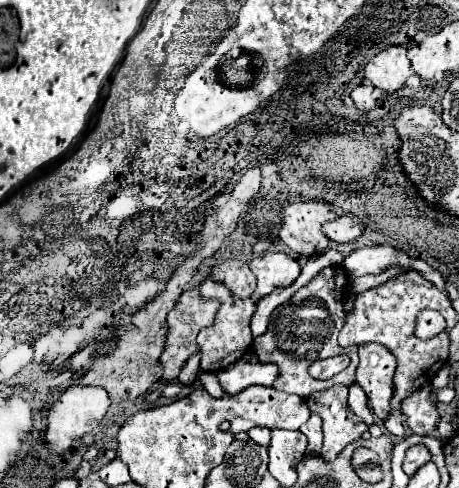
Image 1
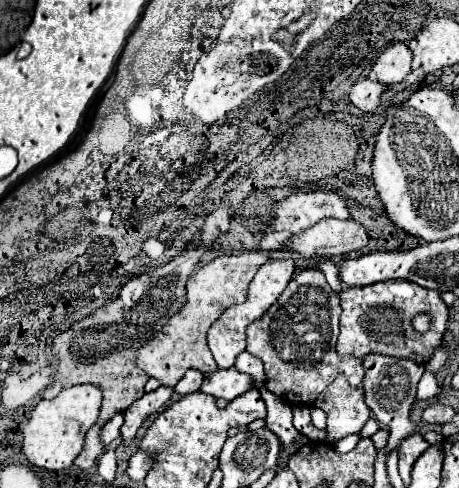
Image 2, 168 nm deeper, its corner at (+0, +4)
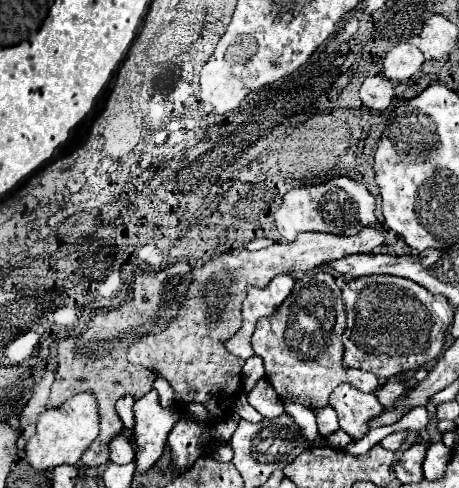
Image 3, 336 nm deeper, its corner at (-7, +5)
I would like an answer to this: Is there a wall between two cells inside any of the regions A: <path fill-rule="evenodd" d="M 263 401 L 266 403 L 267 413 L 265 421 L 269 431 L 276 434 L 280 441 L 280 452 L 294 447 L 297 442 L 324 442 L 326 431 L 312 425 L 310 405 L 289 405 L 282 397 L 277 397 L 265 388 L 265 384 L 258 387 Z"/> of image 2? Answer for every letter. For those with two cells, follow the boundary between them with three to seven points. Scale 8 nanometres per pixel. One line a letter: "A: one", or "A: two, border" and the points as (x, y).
A: two, border (292, 406), (292, 424), (310, 440)

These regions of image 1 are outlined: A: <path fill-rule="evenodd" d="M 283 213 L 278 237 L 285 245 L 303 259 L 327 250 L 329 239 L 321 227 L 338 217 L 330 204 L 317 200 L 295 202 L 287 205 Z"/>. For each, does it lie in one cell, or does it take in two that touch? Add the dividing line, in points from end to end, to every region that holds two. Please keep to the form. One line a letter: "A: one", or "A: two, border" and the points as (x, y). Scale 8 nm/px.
A: one

